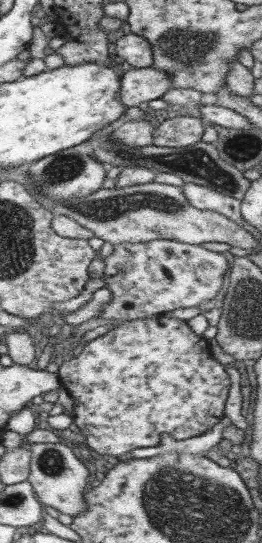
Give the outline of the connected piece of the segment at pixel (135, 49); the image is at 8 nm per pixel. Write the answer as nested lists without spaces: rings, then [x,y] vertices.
[[[136,34],[122,36],[115,43],[115,52],[135,69],[153,65],[153,50],[146,38]]]

